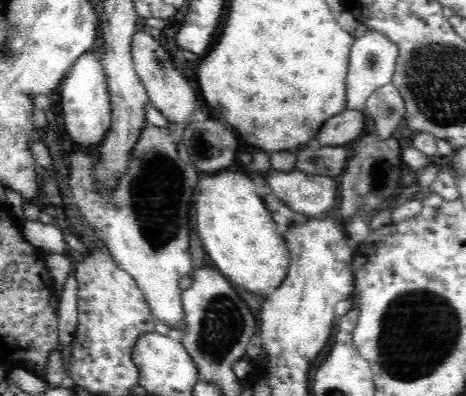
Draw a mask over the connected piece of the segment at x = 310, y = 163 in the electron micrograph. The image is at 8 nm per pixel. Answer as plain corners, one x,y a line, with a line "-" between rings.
326,146
318,150
304,148
296,154
298,158
296,168
306,174
316,176
338,176
346,168
348,156
347,146

